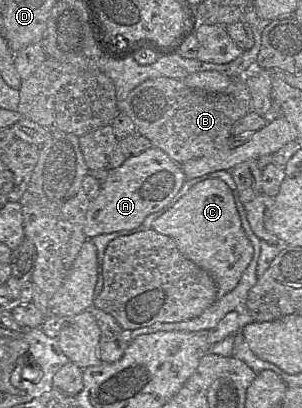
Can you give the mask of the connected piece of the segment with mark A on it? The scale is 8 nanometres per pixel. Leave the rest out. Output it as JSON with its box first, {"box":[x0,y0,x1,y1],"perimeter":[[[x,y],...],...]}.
{"box":[83,147,186,239],"perimeter":[[[151,147],[137,155],[131,155],[118,168],[109,170],[98,196],[91,200],[83,228],[87,239],[122,230],[135,229],[145,218],[166,206],[178,193],[186,177],[180,164],[164,151]]]}

